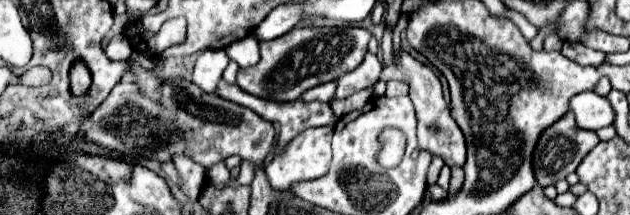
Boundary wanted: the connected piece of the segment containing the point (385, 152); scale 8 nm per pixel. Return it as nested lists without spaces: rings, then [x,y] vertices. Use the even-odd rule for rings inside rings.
[[[385,130],[381,142],[383,142],[383,150],[379,154],[379,164],[385,168],[395,168],[403,158],[406,137],[399,130]]]

